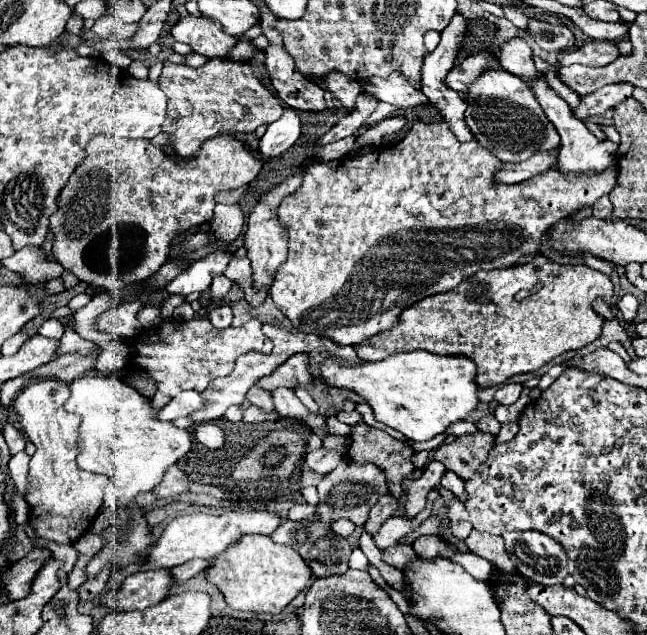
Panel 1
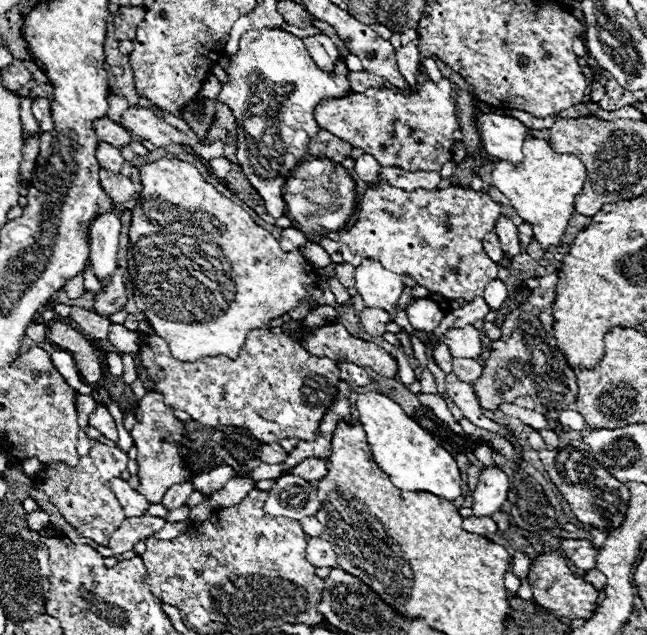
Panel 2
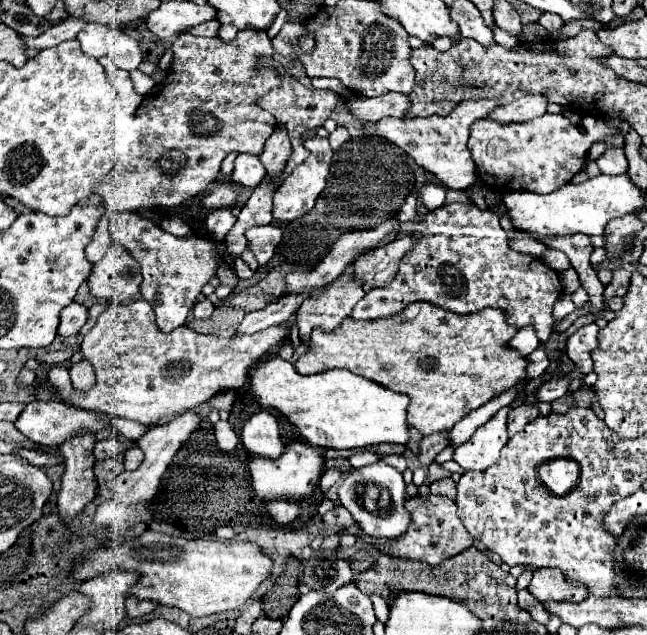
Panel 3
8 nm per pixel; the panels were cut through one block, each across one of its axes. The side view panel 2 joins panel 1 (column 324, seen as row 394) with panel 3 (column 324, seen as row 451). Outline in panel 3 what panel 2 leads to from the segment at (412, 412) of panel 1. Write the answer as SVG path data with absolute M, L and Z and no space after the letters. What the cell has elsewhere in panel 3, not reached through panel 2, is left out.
M276 356L252 368L250 390L260 404L280 410L298 428L302 440L312 446L364 448L380 442L406 444L410 440L406 420L410 398L348 370L324 370L304 376L296 372L292 362Z

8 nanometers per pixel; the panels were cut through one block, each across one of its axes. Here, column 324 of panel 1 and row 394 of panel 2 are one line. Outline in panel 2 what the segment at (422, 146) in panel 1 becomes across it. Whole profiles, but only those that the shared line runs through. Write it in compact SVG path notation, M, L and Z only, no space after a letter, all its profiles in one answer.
M268 328L252 330L246 336L246 344L236 360L226 356L204 356L196 362L176 360L164 338L148 334L140 342L140 364L148 378L154 382L154 390L164 396L164 404L172 410L184 410L192 420L206 426L236 426L246 428L262 442L278 442L282 438L300 438L312 442L322 416L336 400L336 384L340 382L340 370L334 360L308 354L296 340L286 334L272 334Z

